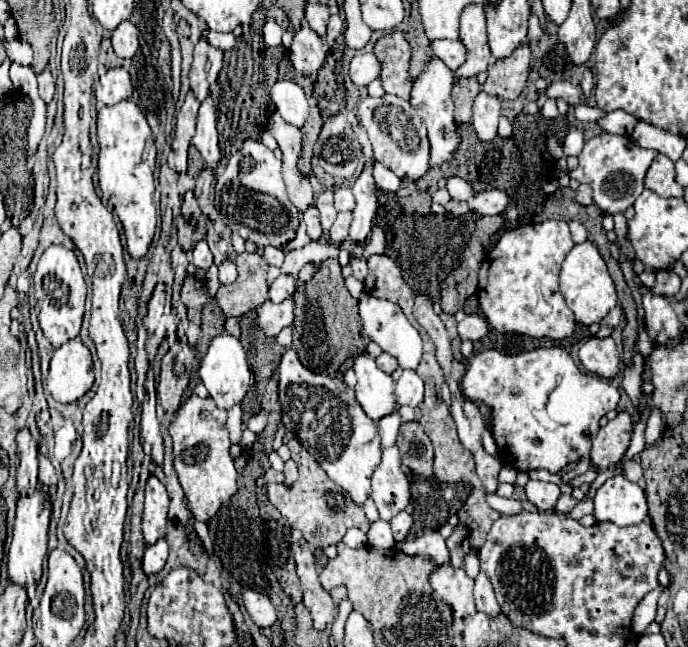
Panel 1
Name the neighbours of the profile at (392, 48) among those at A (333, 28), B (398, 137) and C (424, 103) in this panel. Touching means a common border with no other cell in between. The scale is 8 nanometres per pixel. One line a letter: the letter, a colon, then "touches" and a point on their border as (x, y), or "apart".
A: apart
B: touches (398, 96)
C: touches (410, 90)

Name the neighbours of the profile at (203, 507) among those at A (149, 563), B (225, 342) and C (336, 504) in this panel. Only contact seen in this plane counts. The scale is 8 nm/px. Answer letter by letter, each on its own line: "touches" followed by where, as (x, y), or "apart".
A: apart
B: touches (217, 405)
C: apart

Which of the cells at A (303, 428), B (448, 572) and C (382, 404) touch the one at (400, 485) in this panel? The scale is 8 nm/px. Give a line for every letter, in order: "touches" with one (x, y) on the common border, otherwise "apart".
A: touches (374, 472)
B: apart
C: apart

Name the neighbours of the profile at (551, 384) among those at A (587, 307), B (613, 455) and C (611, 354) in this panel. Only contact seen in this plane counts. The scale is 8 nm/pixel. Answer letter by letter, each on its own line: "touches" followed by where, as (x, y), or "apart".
A: apart
B: touches (591, 447)
C: touches (597, 375)

